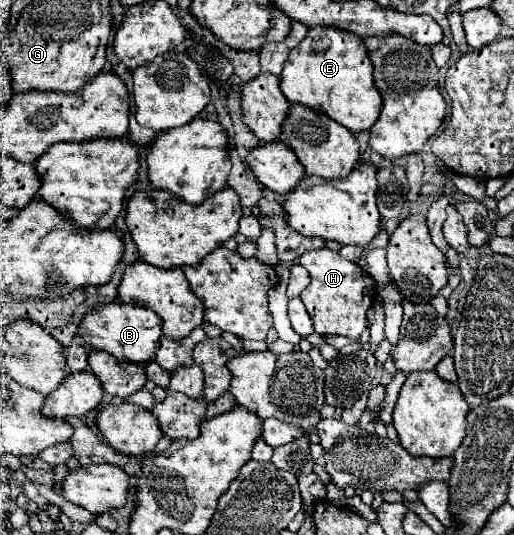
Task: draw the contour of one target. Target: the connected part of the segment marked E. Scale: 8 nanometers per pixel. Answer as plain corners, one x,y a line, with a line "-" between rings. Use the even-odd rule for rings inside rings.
312,27
304,41
290,51
280,81
282,93
290,103
320,111
352,133
370,129
382,109
382,97
372,79
372,63
364,39
350,31

